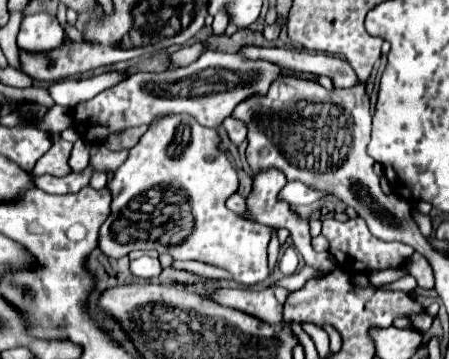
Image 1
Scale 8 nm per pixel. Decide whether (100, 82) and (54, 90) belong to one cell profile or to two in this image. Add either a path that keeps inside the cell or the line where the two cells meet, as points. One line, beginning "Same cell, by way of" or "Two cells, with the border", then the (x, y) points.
Same cell, by way of (77, 89)

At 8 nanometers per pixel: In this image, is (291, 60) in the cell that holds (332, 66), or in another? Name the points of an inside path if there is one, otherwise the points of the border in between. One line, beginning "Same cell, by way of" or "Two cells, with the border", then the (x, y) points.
Same cell, by way of (311, 64)

